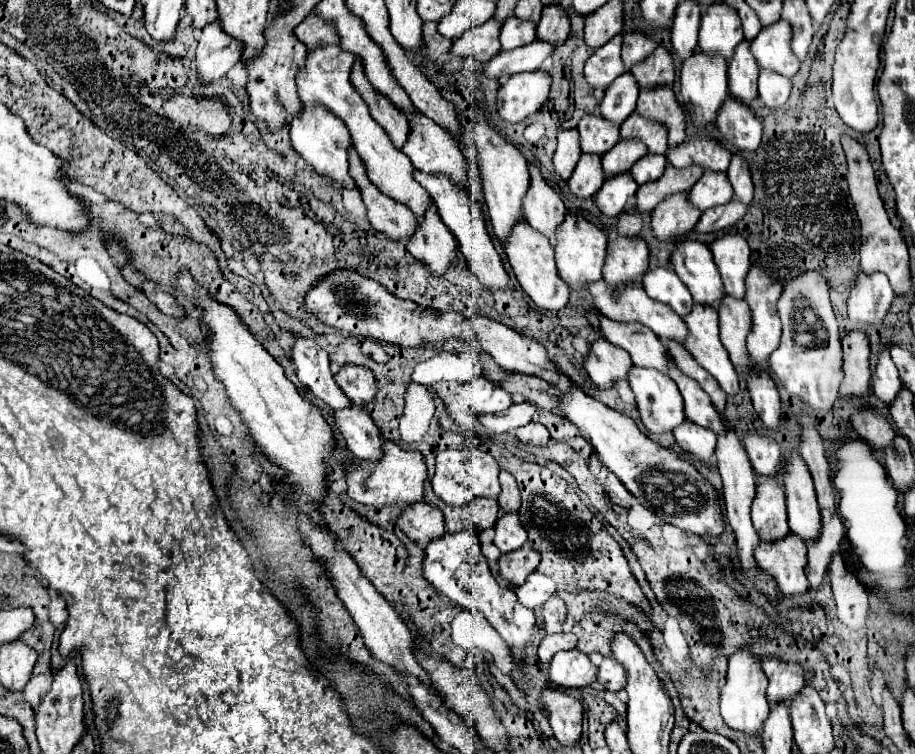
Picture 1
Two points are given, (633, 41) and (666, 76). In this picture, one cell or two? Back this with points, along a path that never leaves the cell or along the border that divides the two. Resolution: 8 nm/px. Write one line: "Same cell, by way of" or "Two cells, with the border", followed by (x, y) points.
Two cells, with the border (632, 70), (634, 64), (639, 64), (647, 59), (659, 46)

